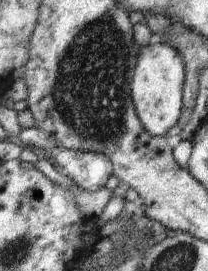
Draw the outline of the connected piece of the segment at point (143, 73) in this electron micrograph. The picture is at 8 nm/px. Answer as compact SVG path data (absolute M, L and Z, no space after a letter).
M155 39L151 44L139 47L131 80L131 99L147 133L155 137L166 137L167 131L177 124L183 109L185 76L183 58L172 45Z

